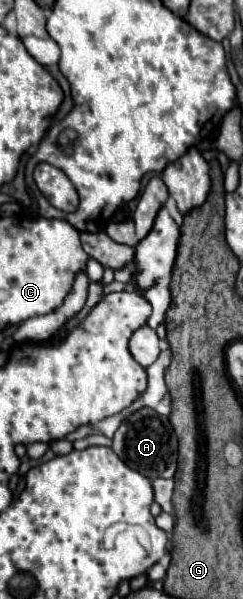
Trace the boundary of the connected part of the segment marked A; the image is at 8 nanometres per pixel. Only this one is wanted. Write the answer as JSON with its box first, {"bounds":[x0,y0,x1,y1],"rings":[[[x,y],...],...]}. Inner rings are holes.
{"bounds":[113,408,179,480],"rings":[[[141,408],[139,412],[131,414],[115,432],[113,436],[113,450],[115,454],[133,470],[147,476],[149,480],[155,478],[175,478],[179,454],[177,454],[177,436],[167,416],[157,414],[151,408]]]}

